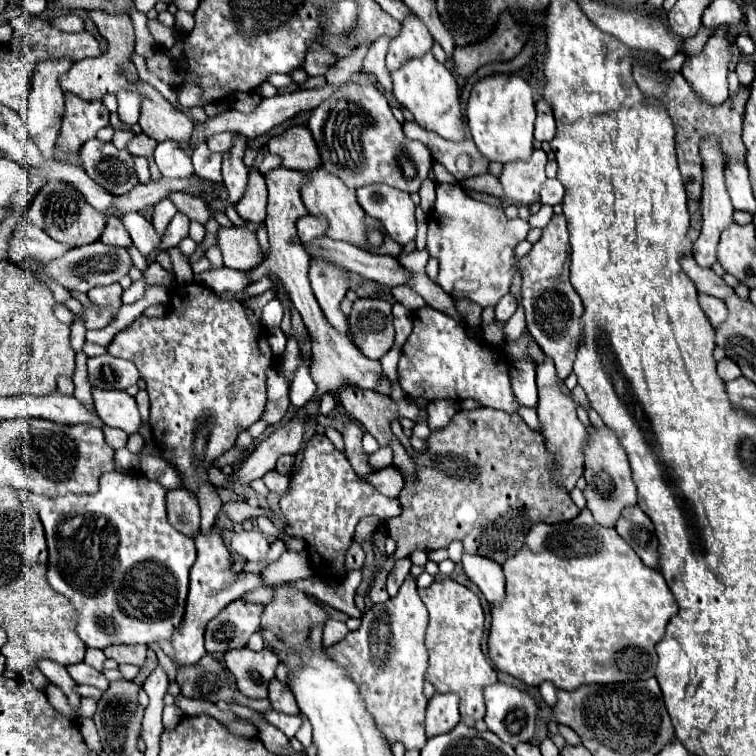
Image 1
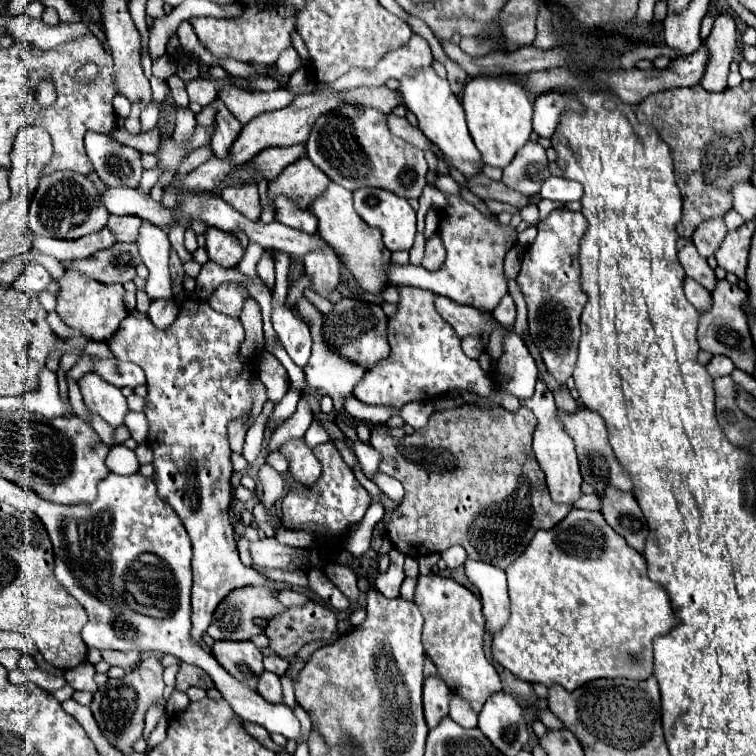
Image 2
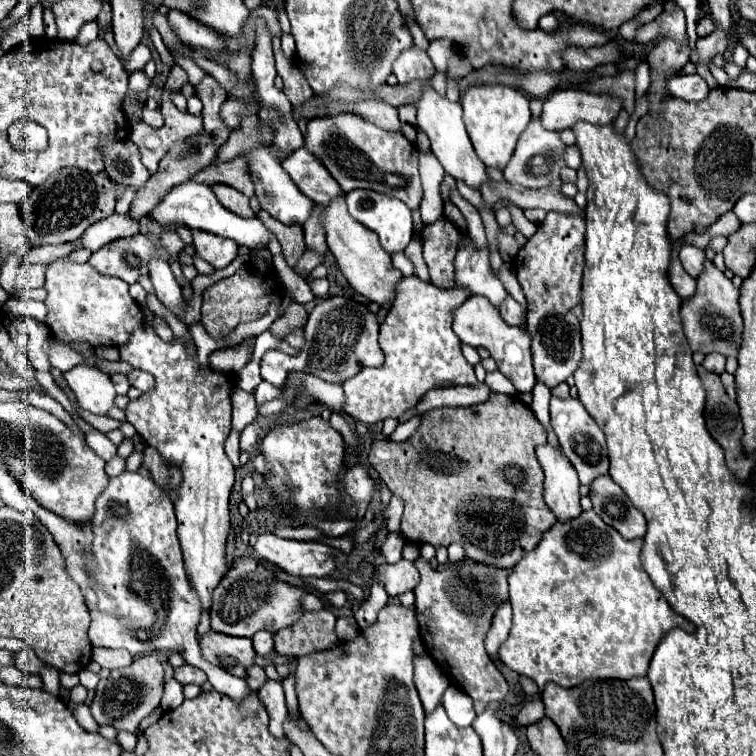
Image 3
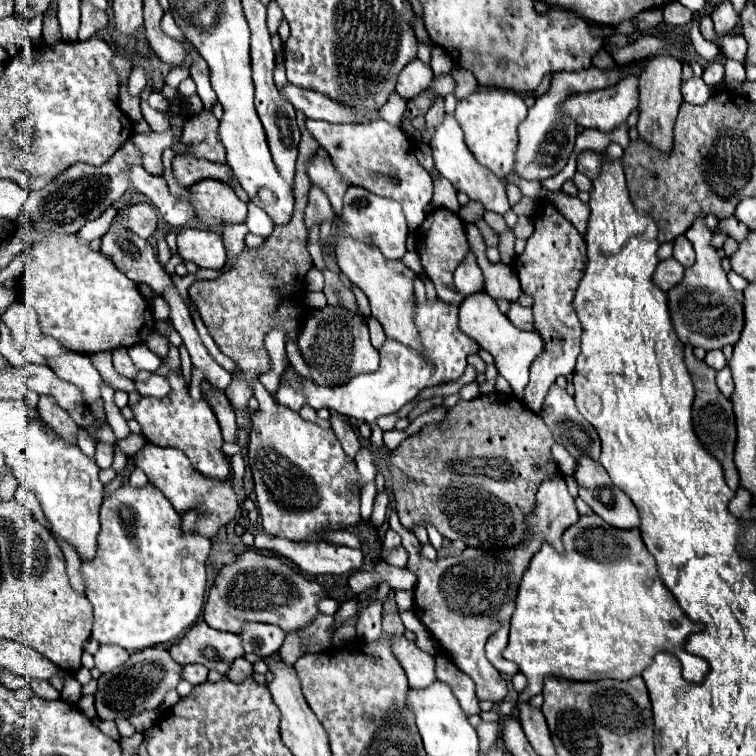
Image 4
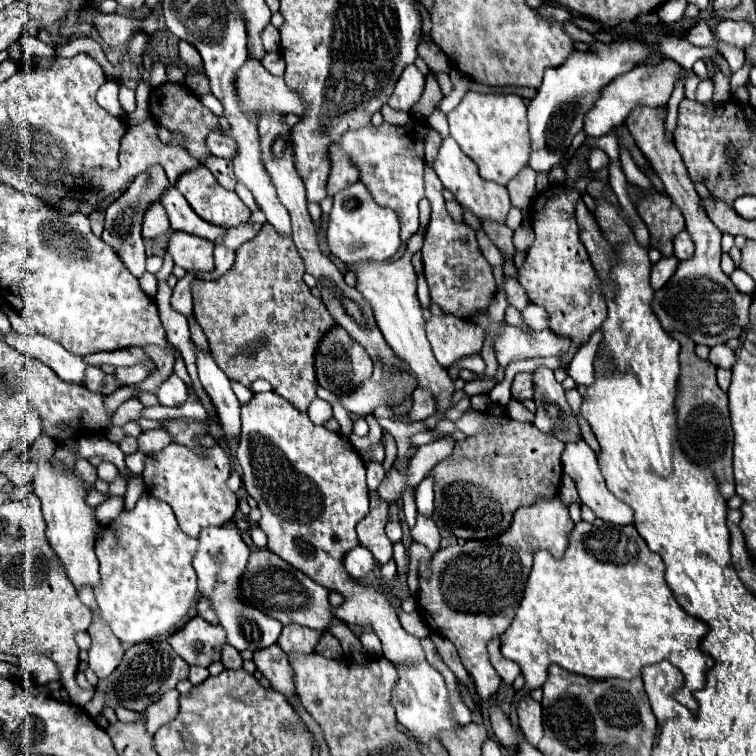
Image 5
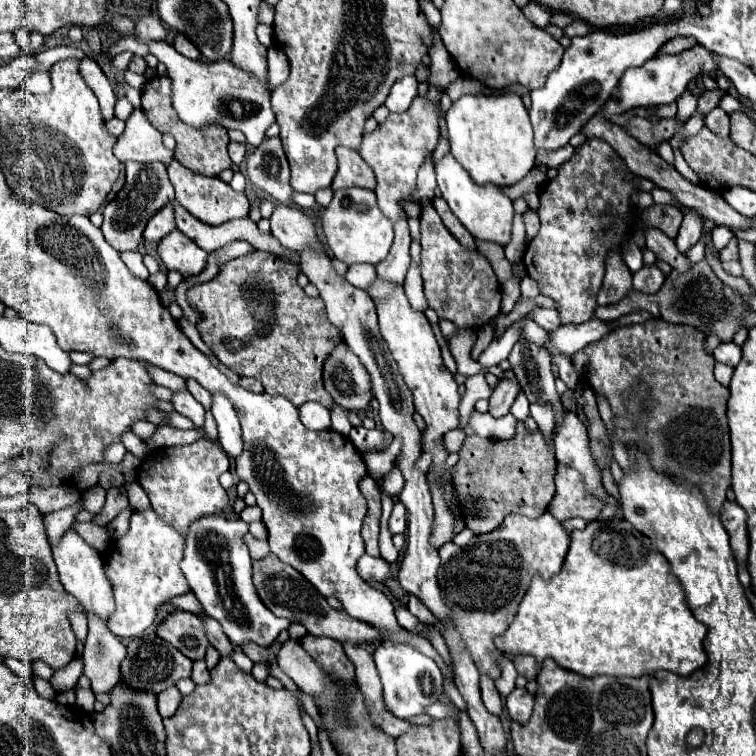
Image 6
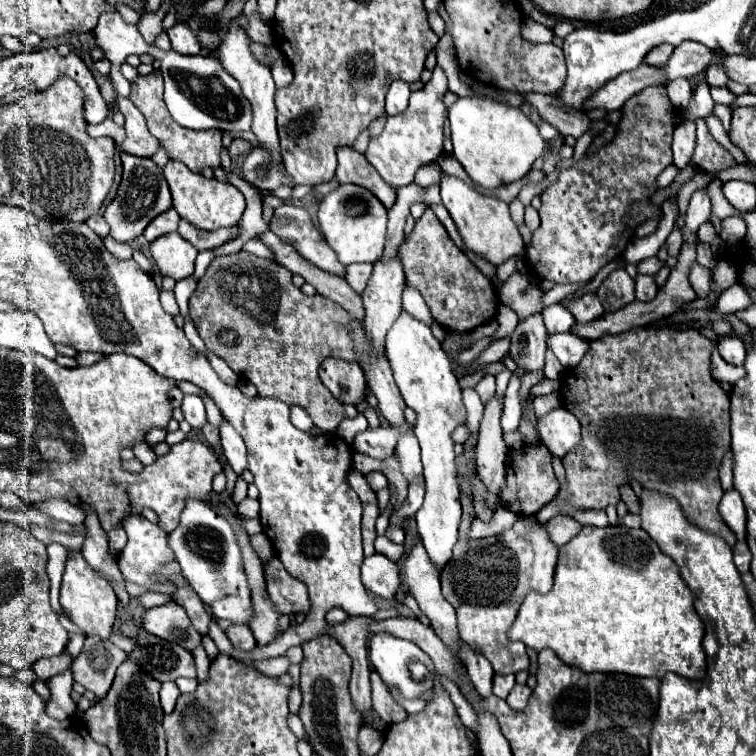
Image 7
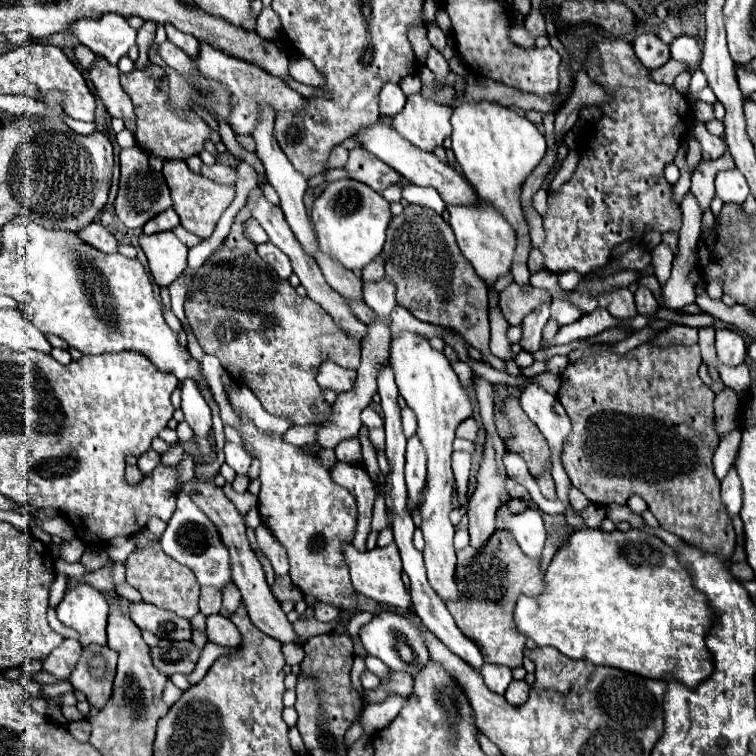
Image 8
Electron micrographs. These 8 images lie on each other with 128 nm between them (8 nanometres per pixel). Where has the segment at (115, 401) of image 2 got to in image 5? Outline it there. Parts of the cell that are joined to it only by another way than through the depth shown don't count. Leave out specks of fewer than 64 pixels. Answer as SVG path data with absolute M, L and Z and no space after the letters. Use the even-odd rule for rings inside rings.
M18 332L6 334L6 342L20 350L22 354L28 354L32 358L38 358L46 366L50 366L62 380L74 382L74 384L84 384L84 374L88 364L82 360L82 356L76 356L68 350L64 350L60 344L54 340L42 336L42 334L32 334L32 336L22 336Z

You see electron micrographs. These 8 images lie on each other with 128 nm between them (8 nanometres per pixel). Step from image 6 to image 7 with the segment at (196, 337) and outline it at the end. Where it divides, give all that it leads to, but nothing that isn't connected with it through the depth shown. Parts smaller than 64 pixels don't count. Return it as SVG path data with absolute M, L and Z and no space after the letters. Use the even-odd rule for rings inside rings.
M208 351L206 355L212 368L214 368L214 371L218 374L220 379L228 385L236 386L239 381L239 376L231 370L226 362L211 351Z

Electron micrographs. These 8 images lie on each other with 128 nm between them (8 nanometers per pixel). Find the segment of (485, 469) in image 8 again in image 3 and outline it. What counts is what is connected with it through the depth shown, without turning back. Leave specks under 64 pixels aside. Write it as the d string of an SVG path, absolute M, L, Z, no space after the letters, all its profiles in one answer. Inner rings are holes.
M548 212L544 222L538 224L538 232L524 244L524 248L514 258L514 270L522 292L528 300L528 332L532 336L532 358L534 370L538 380L542 380L548 388L566 382L574 368L582 360L582 346L580 346L580 326L578 318L572 314L574 306L582 302L582 268L584 268L584 232L586 232L586 218L580 214L560 214Z

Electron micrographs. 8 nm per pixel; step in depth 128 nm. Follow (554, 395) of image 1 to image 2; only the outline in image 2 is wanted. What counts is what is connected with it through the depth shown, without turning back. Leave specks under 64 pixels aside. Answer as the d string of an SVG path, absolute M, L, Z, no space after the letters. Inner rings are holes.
M538 380L534 396L530 400L522 400L522 406L530 408L534 412L534 416L538 418L538 426L534 432L534 454L538 458L540 468L546 474L546 484L548 484L550 496L554 502L562 502L562 504L572 506L576 496L580 496L582 476L580 476L580 466L578 466L578 458L576 458L576 450L574 450L574 440L564 430L564 424L558 418L554 394L546 388L546 384L542 380Z

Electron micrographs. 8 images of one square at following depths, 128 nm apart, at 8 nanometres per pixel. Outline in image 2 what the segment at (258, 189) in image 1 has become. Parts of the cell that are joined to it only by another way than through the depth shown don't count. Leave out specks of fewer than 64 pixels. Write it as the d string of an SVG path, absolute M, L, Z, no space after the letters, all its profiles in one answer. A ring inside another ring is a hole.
M242 184L230 186L220 192L222 200L228 202L234 210L238 210L248 220L260 220L262 214L262 200L256 184Z

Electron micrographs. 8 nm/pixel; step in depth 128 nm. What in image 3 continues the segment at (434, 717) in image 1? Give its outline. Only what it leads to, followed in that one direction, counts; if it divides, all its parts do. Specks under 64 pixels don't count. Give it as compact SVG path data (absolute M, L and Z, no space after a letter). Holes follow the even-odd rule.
M416 656L414 660L414 682L424 704L424 710L430 714L436 706L442 704L442 694L450 686L448 676L440 672L440 666L432 660L432 656Z

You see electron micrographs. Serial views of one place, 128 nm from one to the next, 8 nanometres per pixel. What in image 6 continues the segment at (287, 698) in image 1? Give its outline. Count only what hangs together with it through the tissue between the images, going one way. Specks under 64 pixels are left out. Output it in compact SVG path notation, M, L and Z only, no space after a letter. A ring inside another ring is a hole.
M206 616L206 618L204 618L204 626L206 626L206 636L208 636L210 644L220 652L220 656L230 656L232 650L234 650L234 646L232 646L230 640L224 636L220 624L216 624L216 620L212 620L212 618Z

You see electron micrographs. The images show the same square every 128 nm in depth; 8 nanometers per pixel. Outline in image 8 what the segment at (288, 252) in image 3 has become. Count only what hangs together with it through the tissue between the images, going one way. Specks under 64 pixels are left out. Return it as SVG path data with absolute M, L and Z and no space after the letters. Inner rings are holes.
M232 224L226 244L196 272L184 308L204 352L214 354L230 372L232 380L246 384L262 402L264 410L274 416L288 416L294 424L320 424L324 420L322 416L330 416L332 404L324 400L324 392L316 382L322 362L332 360L344 368L358 368L360 364L360 342L350 338L320 304L308 296L298 296L290 282L280 278L276 270L256 254L256 244L244 236L242 224Z

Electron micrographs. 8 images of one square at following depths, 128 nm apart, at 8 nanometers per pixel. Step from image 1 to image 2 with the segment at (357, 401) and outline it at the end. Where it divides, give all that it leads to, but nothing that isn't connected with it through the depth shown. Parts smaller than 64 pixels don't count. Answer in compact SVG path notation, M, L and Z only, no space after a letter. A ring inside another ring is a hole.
M472 404L434 412L422 432L404 438L390 436L386 424L374 424L370 444L384 456L380 472L400 480L406 490L402 504L390 514L386 526L390 542L412 558L432 552L440 554L458 542L472 560L482 560L498 568L512 564L526 550L536 530L554 528L572 510L568 504L554 504L550 498L544 472L532 450L534 430L536 418L528 408L508 412L502 406L478 408Z

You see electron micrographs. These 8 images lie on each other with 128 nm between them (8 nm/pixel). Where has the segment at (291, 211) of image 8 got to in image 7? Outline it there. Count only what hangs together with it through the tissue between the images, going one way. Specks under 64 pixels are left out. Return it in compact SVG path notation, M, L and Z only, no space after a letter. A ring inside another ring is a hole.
M232 20L230 30L226 32L224 42L218 48L218 60L222 62L224 70L228 74L232 74L240 82L244 96L252 104L252 110L254 110L252 132L256 134L256 138L260 142L260 148L268 148L272 152L272 156L282 162L282 158L280 158L280 144L278 144L278 132L276 132L276 108L274 108L274 92L276 92L276 86L274 86L274 80L272 80L270 68L266 64L262 64L254 56L254 52L252 52L252 40L250 40L248 32L240 26L238 20Z

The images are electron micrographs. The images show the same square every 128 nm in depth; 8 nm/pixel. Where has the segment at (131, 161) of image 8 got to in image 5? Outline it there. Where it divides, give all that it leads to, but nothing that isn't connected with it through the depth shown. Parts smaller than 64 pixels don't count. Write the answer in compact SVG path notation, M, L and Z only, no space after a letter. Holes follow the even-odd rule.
M150 166L146 172L136 176L136 180L130 184L130 188L116 202L112 202L106 208L106 226L104 226L104 232L102 232L102 240L116 250L116 254L122 258L126 268L136 278L140 278L146 272L144 240L142 240L142 234L140 234L142 216L144 216L148 204L156 202L156 196L160 196L160 192L164 192L164 188L170 188L164 168L162 166Z

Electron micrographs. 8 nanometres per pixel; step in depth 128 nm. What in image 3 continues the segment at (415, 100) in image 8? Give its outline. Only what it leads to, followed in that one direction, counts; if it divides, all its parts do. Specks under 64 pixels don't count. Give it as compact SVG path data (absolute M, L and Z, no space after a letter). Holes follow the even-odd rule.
M342 112L336 116L322 116L308 122L304 148L312 152L330 176L348 194L354 188L368 188L394 196L408 204L408 208L418 208L422 202L422 184L418 174L418 148L400 132L384 132L372 122L364 120L354 112Z

